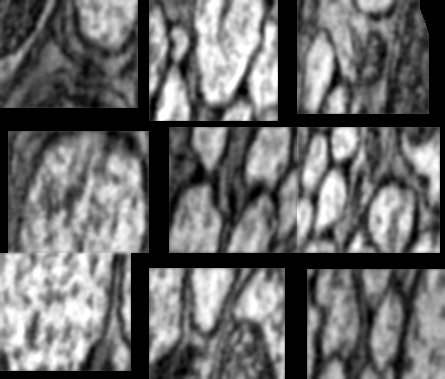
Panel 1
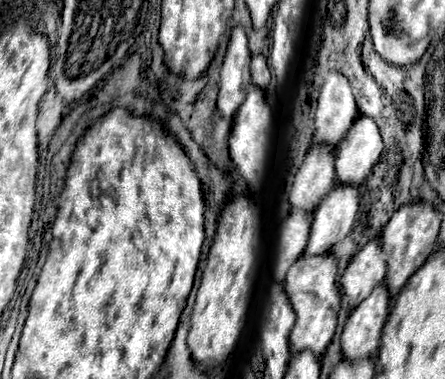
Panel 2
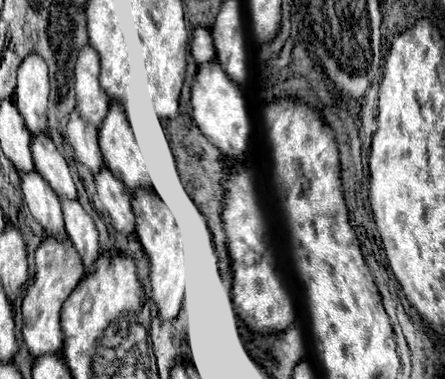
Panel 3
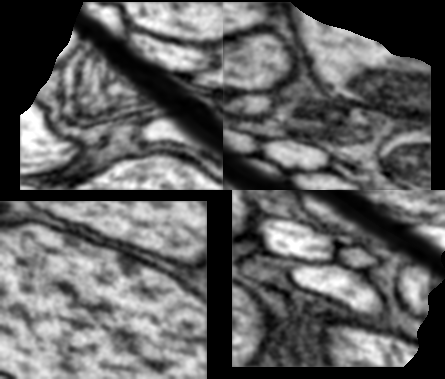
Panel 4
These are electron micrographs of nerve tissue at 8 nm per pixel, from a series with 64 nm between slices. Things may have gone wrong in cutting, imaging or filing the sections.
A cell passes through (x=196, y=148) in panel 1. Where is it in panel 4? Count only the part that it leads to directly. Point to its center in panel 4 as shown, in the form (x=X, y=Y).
(x=285, y=238)

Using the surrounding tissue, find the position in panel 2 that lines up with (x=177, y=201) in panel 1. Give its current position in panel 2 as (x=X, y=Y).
(x=225, y=222)

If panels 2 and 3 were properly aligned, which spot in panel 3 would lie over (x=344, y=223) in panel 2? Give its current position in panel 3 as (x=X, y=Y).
(x=35, y=213)

